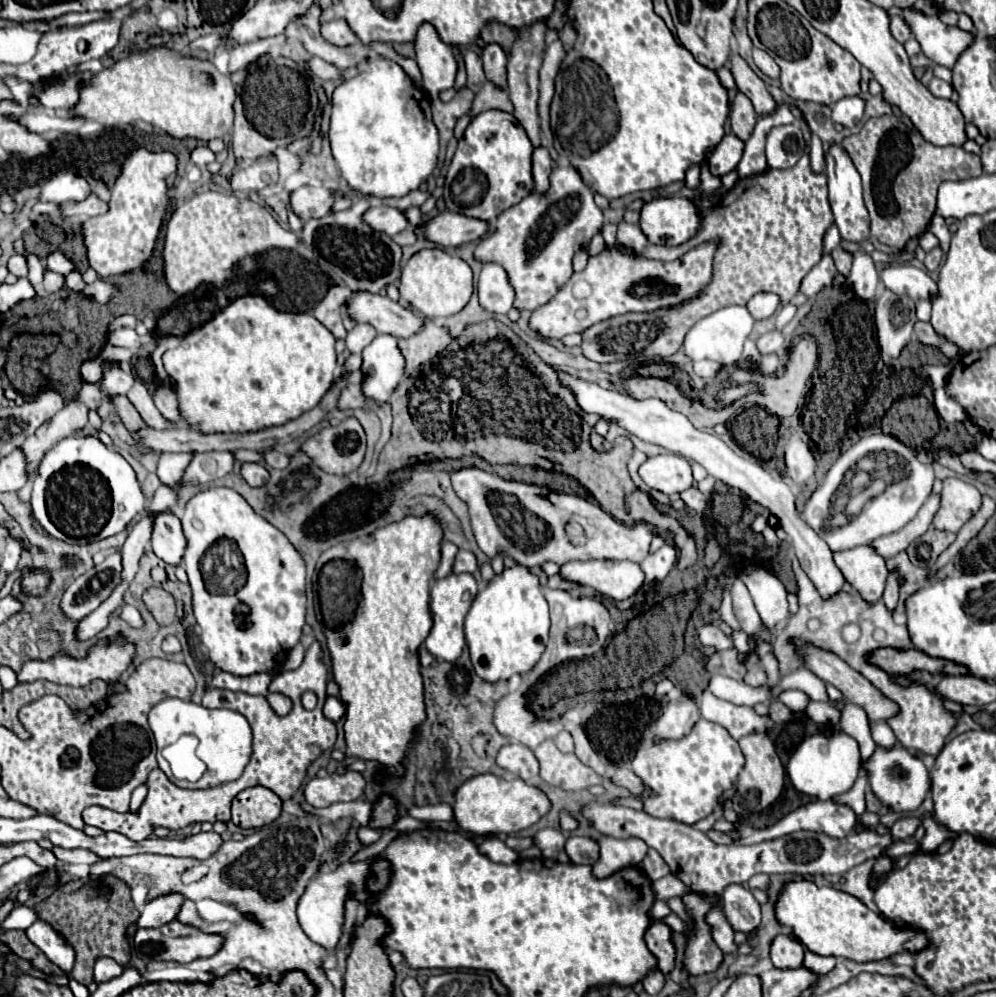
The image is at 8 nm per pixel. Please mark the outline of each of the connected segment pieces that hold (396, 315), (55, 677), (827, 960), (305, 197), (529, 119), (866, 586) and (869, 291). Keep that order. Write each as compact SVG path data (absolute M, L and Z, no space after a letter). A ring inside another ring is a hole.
M353 293L347 301L345 313L357 323L369 321L379 333L387 333L397 339L409 339L427 325L427 319L421 313L391 301L387 295Z
M119 633L113 641L111 639L99 639L97 645L89 647L87 655L77 659L71 657L63 651L55 653L51 659L47 661L39 661L39 659L31 659L23 665L23 669L17 673L19 683L31 683L37 679L47 679L59 685L71 685L71 687L83 687L87 683L91 683L93 679L103 679L103 681L117 681L121 677L121 673L133 663L137 655L135 645L129 641L129 637L125 637L123 633Z
M805 951L803 965L805 965L805 969L809 969L815 975L827 975L829 971L833 971L836 959L834 957L821 957L821 955L815 955L811 951Z
M317 185L317 187L301 187L291 193L291 205L297 217L303 221L307 219L317 219L327 215L333 209L337 195L331 187L327 185Z
M539 21L537 25L525 29L525 33L521 33L521 37L515 41L515 45L511 47L511 55L509 55L509 63L507 63L507 91L509 91L509 99L515 105L515 119L521 123L521 127L527 131L533 147L541 147L541 133L539 133L539 117L537 117L537 73L541 67L541 53L543 53L543 37L545 37L547 27L543 25L543 21Z
M861 545L845 551L835 551L835 565L841 569L843 577L865 597L865 601L879 601L885 587L887 565L885 559L875 553L871 545Z
M859 249L853 253L853 269L851 269L851 275L847 277L847 281L851 283L851 287L859 299L869 301L875 297L877 287L879 287L879 273L867 251Z

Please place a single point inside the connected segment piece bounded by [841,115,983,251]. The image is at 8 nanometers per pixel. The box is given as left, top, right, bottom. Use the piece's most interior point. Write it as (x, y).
(901, 172)

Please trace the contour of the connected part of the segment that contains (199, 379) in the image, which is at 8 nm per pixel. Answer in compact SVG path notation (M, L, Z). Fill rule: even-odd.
M239 297L205 325L193 329L185 345L163 355L175 381L179 407L187 423L203 433L245 433L283 425L311 411L327 393L335 373L335 337L311 313L281 313L265 297Z

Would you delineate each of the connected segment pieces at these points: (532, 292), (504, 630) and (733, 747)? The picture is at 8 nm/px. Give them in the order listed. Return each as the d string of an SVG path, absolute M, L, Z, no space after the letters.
M555 167L551 173L551 187L547 193L531 193L521 203L505 209L495 223L489 237L481 239L475 257L483 263L497 261L507 273L515 287L515 307L537 309L557 293L565 281L573 275L573 255L585 249L595 233L601 231L603 213L593 201L591 189L583 183L581 175L573 167Z
M523 565L505 567L485 589L477 593L465 617L465 639L475 673L485 681L509 679L513 673L527 673L541 657L549 633L549 605L543 597L539 577Z
M699 719L683 739L649 739L631 759L633 773L651 791L649 797L639 797L643 811L685 825L695 825L713 813L719 797L737 783L743 765L739 743L729 737L727 729L707 719Z

